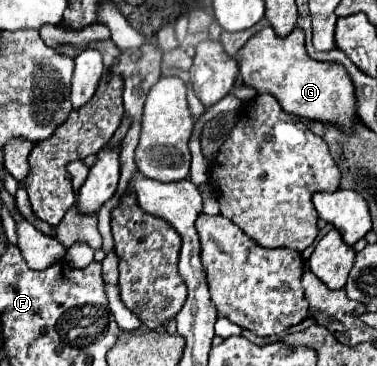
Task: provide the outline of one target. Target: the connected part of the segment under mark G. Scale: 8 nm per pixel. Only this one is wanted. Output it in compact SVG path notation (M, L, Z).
M265 25L239 49L237 59L245 85L253 87L257 93L273 95L285 113L337 123L341 129L349 129L353 119L357 119L355 91L347 71L337 63L319 63L311 59L305 51L305 35L299 27L287 37L277 37L273 27Z

